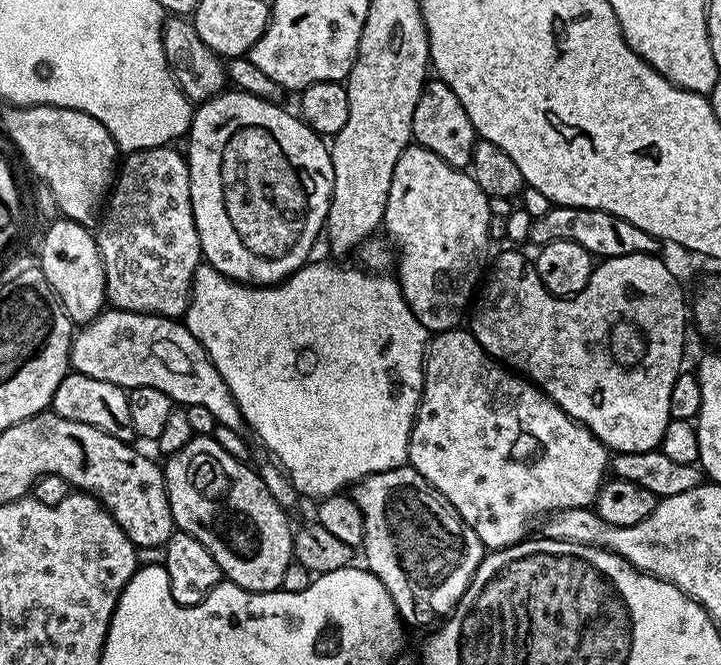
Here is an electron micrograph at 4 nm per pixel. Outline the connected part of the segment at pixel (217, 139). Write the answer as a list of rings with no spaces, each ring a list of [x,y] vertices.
[[[225,90],[214,98],[203,101],[193,111],[192,124],[188,128],[186,137],[186,159],[190,170],[190,202],[194,210],[194,226],[198,230],[200,255],[203,263],[210,265],[218,274],[228,280],[235,280],[237,284],[251,284],[253,286],[271,286],[279,284],[292,276],[298,269],[309,263],[312,247],[316,239],[321,239],[326,228],[328,207],[332,197],[332,183],[334,182],[334,166],[329,145],[318,135],[309,124],[304,123],[299,115],[287,112],[280,108],[279,103],[263,100],[261,96],[246,94],[239,90]]]

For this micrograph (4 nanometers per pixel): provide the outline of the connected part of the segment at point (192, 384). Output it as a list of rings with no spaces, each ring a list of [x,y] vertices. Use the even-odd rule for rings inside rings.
[[[108,308],[101,312],[91,321],[91,323],[83,325],[74,335],[72,340],[71,350],[69,352],[69,365],[71,369],[87,377],[96,378],[98,381],[113,382],[115,385],[122,389],[137,388],[138,386],[154,386],[156,390],[161,390],[162,393],[170,397],[175,405],[181,407],[188,407],[190,405],[203,406],[210,414],[214,415],[217,425],[222,428],[234,430],[241,433],[245,429],[244,416],[238,410],[237,400],[230,392],[229,386],[223,381],[222,376],[213,363],[210,362],[208,356],[205,354],[204,347],[198,342],[192,334],[190,334],[187,325],[181,321],[172,319],[171,317],[163,317],[150,315],[146,312],[122,311],[120,309]]]

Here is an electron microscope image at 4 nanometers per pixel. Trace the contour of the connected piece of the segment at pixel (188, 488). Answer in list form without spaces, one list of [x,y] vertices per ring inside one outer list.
[[[193,435],[182,450],[171,453],[163,461],[164,485],[170,502],[173,525],[190,534],[210,550],[210,558],[218,562],[221,577],[246,589],[247,592],[278,592],[283,586],[286,570],[294,561],[292,555],[293,525],[288,525],[289,513],[274,500],[255,467],[234,458],[218,446],[211,436]]]

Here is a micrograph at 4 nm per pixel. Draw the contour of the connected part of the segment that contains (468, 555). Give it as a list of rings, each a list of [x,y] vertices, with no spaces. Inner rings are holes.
[[[410,466],[391,468],[385,472],[370,474],[365,480],[361,480],[359,484],[351,489],[350,495],[358,506],[358,510],[362,510],[362,522],[366,526],[366,534],[362,545],[362,553],[364,552],[365,558],[368,559],[366,567],[368,571],[380,579],[382,586],[386,586],[401,621],[408,626],[411,626],[411,624],[432,624],[431,626],[436,626],[447,620],[458,606],[462,594],[466,594],[468,583],[474,578],[478,566],[484,561],[486,549],[483,542],[478,538],[478,534],[474,534],[472,527],[461,518],[458,510],[454,510],[454,506],[450,506],[450,502],[445,496],[434,486],[430,486],[430,482],[426,482],[426,478],[422,478],[422,474],[418,474],[418,470],[414,470]]]

